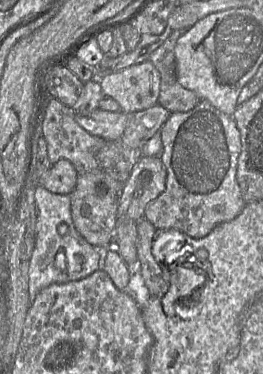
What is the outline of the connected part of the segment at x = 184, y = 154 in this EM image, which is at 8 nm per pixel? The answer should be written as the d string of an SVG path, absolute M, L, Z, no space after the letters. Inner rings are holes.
M201 99L190 111L171 113L169 118L160 129L163 150L160 159L166 168L165 190L153 201L151 201L144 212L144 218L151 222L158 230L177 230L189 237L200 239L207 236L218 225L235 219L243 210L245 201L237 182L238 157L241 151L241 137L233 115L227 115L213 106L208 100Z

